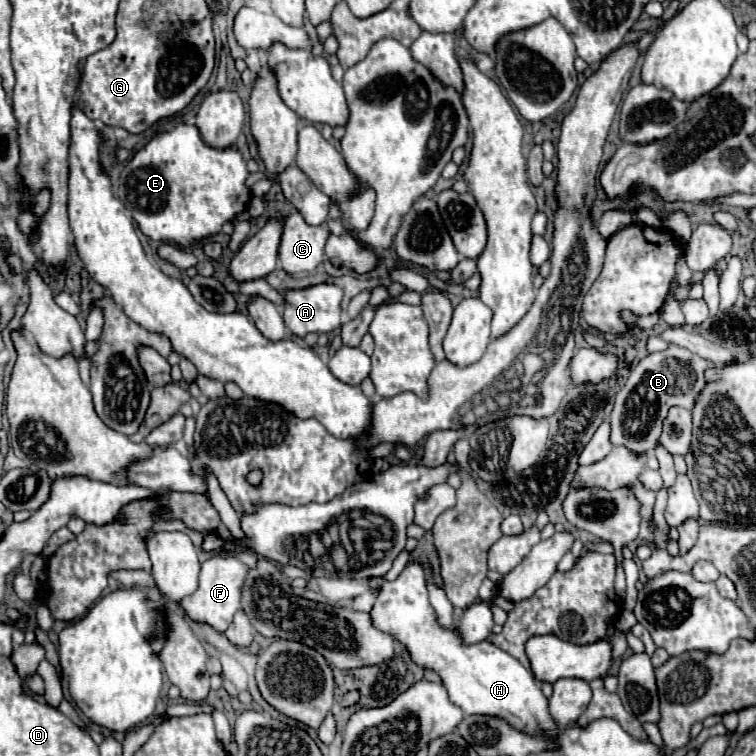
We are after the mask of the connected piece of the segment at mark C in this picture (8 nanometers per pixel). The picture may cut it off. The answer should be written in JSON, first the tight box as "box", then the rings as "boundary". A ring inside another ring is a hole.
{"box":[279,211,329,273],"boundary":[[[293,211],[283,219],[283,237],[279,243],[279,263],[287,273],[313,271],[323,261],[323,249],[329,231],[323,225],[307,225]]]}

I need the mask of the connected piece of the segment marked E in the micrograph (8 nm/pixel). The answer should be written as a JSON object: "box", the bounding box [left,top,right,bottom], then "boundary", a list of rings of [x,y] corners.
{"box":[119,123,251,247],"boundary":[[[179,123],[175,129],[153,137],[143,149],[139,149],[133,155],[133,159],[125,165],[119,177],[119,187],[125,207],[131,211],[139,229],[147,237],[187,247],[191,243],[201,245],[205,239],[217,235],[223,223],[231,221],[237,213],[249,207],[251,199],[249,199],[249,189],[245,187],[247,175],[249,175],[247,165],[237,149],[223,149],[223,151],[213,149],[203,143],[199,129],[195,125]]]}

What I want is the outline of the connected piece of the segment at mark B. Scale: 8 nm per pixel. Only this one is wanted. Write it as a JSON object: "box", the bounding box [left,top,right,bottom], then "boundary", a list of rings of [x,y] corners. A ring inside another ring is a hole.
{"box":[611,345,711,453],"boundary":[[[669,345],[665,351],[651,353],[637,363],[629,373],[625,387],[617,393],[611,411],[611,443],[627,445],[631,453],[649,453],[659,445],[663,421],[671,407],[693,409],[695,401],[705,385],[705,371],[711,363],[699,355],[679,347]]]}

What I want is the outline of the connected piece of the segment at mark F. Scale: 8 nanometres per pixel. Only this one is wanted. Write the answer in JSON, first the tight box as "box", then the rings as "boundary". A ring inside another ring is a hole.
{"box":[181,555,247,633],"boundary":[[[213,555],[207,561],[203,561],[201,573],[199,573],[199,587],[193,595],[189,595],[181,601],[181,609],[187,613],[187,617],[191,621],[205,623],[205,625],[213,627],[215,631],[223,633],[229,627],[229,623],[233,621],[233,615],[241,609],[241,587],[243,587],[245,577],[247,577],[245,563],[241,563],[239,559],[233,559],[233,557],[223,559],[219,555]]]}

